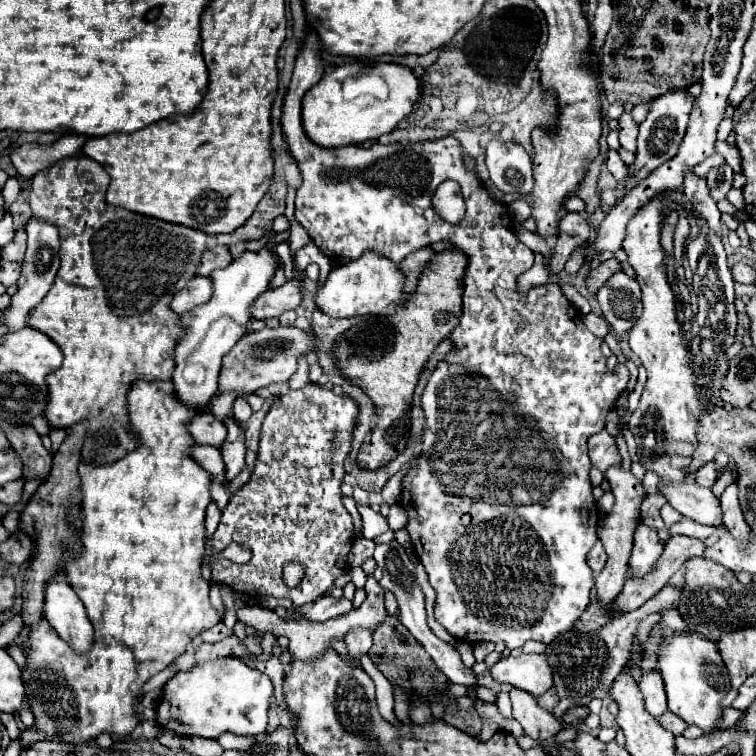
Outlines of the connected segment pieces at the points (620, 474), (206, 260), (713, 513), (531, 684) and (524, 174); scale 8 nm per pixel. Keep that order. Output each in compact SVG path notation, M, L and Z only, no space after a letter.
M614 467L608 469L606 479L612 485L612 493L616 497L614 509L606 515L606 519L602 521L606 529L598 529L598 539L604 543L606 553L608 553L608 561L606 567L596 575L596 593L598 599L602 601L602 605L610 605L610 601L622 591L622 585L626 581L626 571L628 571L628 559L630 559L630 549L632 549L632 533L638 525L638 515L640 515L640 501L646 495L642 481L638 481L632 473L626 473L622 467Z
M214 245L202 255L202 265L198 267L198 275L210 275L214 269L226 267L232 263L232 253L228 245Z
M690 481L686 485L658 485L660 493L666 495L668 503L680 511L684 517L690 517L702 525L722 529L722 505L720 499L708 487L700 487L698 483Z
M510 655L490 667L492 677L500 683L524 689L534 697L544 695L554 687L554 671L546 661L546 655Z
M496 135L486 147L486 165L488 165L488 171L490 171L492 183L502 193L528 193L534 185L532 159L526 153L526 149L516 141L504 141L500 135Z

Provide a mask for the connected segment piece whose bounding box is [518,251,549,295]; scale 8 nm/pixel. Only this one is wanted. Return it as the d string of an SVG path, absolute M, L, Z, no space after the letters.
M538 251L534 252L534 265L518 278L518 291L525 295L528 291L549 281L549 274L543 264L544 257Z

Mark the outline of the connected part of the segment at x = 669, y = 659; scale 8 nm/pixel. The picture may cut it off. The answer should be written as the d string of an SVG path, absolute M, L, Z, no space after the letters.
M670 635L670 641L658 653L658 671L664 677L666 695L668 695L668 709L682 717L688 725L698 725L704 735L712 735L720 731L716 725L722 721L722 705L720 701L732 689L726 665L718 653L718 647L698 635Z

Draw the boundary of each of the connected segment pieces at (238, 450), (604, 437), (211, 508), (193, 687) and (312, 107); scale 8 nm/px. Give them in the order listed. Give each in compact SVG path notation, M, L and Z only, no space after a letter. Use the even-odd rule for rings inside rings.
M232 415L226 417L226 429L228 437L226 445L222 445L226 457L226 479L234 479L246 465L246 431Z
M602 429L600 433L596 433L596 435L592 435L588 439L588 453L590 453L592 465L598 467L602 473L608 467L612 467L612 465L620 465L622 463L622 457L618 453L616 441L606 429Z
M212 501L206 509L206 539L210 539L218 527L220 521L220 509L216 507L216 503Z
M220 657L202 665L194 665L190 671L176 673L166 685L162 701L156 709L158 723L178 735L198 735L206 739L216 739L216 735L230 731L236 735L262 735L268 725L268 707L274 693L268 675L248 667L240 657Z
M348 63L342 67L336 67L332 73L324 73L324 77L308 89L302 101L302 125L306 135L322 145L322 147L340 147L340 145L358 145L368 139L378 139L380 135L392 133L400 121L404 121L412 111L416 101L420 99L422 87L420 79L404 65L398 63L378 63L374 67L364 67L362 63ZM360 73L372 73L380 75L388 83L388 99L380 101L376 97L358 97L352 101L346 101L342 97L342 83L346 77L356 77Z

